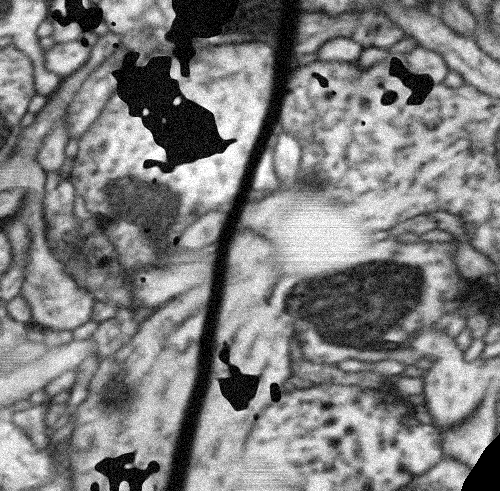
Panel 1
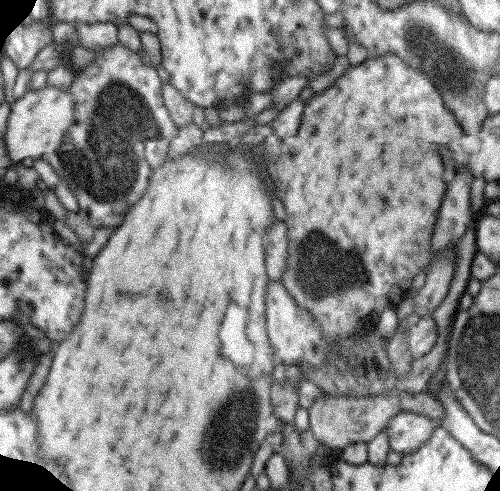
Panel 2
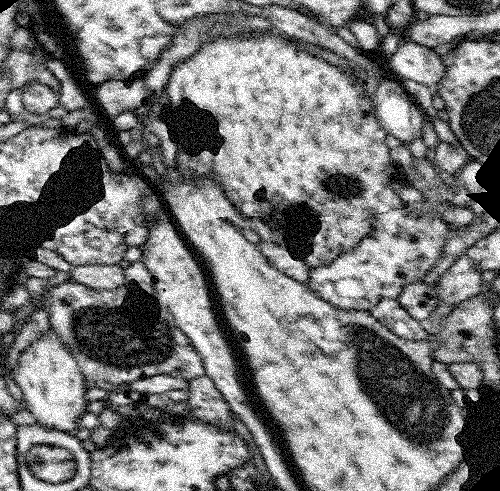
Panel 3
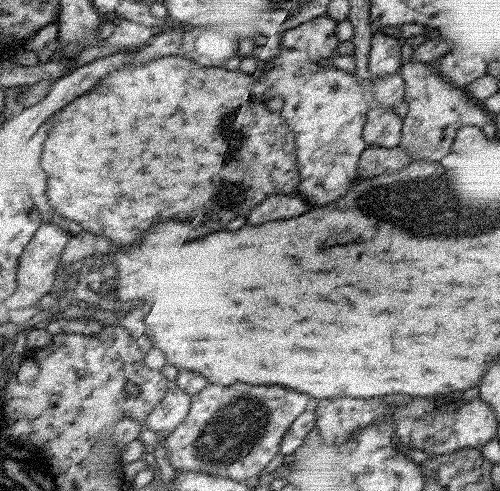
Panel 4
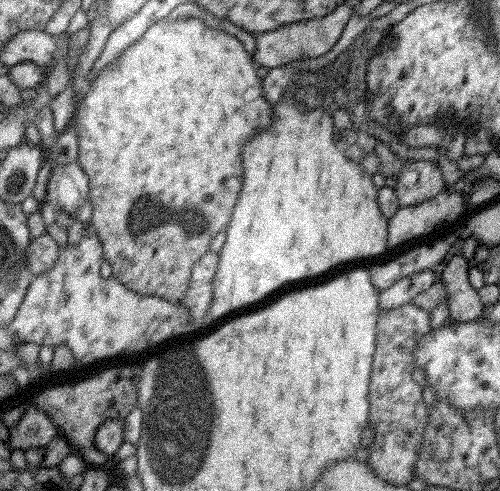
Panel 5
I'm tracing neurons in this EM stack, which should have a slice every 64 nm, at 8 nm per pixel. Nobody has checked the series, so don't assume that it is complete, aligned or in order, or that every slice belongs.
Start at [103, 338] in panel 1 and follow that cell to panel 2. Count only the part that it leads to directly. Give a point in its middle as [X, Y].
[284, 401]

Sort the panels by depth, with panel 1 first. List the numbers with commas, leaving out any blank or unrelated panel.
1, 2, 3, 4, 5

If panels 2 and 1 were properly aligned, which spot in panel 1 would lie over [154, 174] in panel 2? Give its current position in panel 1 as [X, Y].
[283, 274]

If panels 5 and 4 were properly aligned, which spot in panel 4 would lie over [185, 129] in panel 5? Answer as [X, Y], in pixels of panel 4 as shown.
[144, 160]

